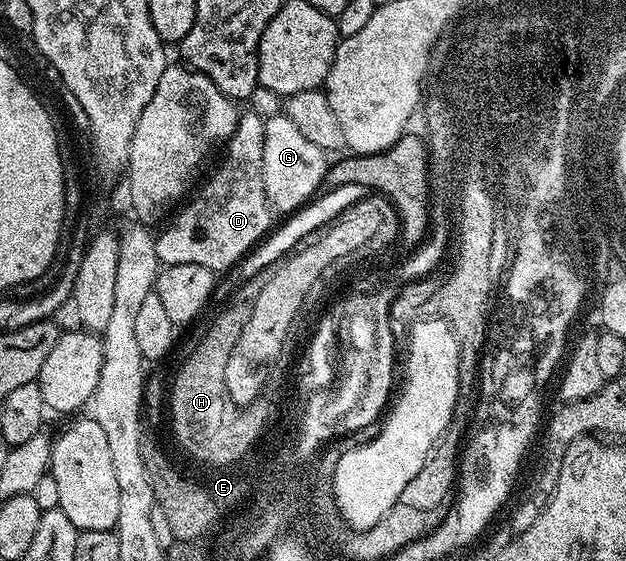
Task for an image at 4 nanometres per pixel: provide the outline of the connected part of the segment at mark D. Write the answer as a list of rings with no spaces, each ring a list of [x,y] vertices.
[[[252,109],[242,110],[238,114],[235,133],[231,133],[231,137],[225,140],[223,144],[225,152],[221,155],[221,164],[210,173],[209,180],[201,188],[199,188],[200,186],[196,188],[196,191],[198,190],[197,196],[189,204],[186,202],[164,224],[164,226],[166,225],[165,232],[156,236],[155,253],[157,254],[158,264],[166,267],[203,265],[215,273],[225,273],[234,264],[240,263],[246,255],[265,239],[267,232],[270,230],[269,222],[275,218],[275,215],[270,208],[269,199],[265,196],[263,173],[261,172],[263,169],[264,132],[265,119],[257,115]]]

